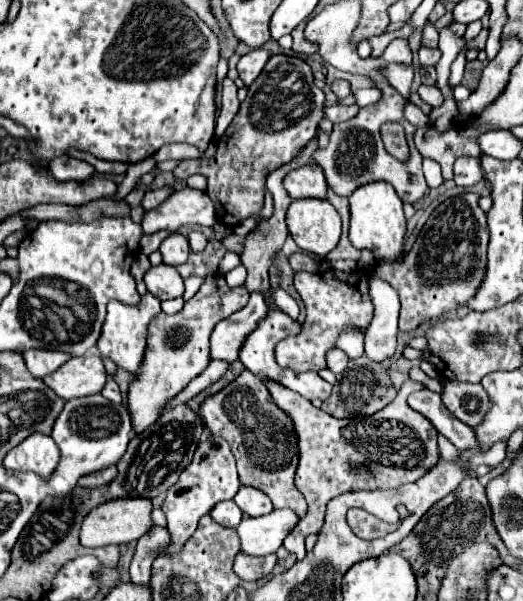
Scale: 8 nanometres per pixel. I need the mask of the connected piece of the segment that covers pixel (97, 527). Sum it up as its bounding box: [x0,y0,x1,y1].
[81,498,151,548]

